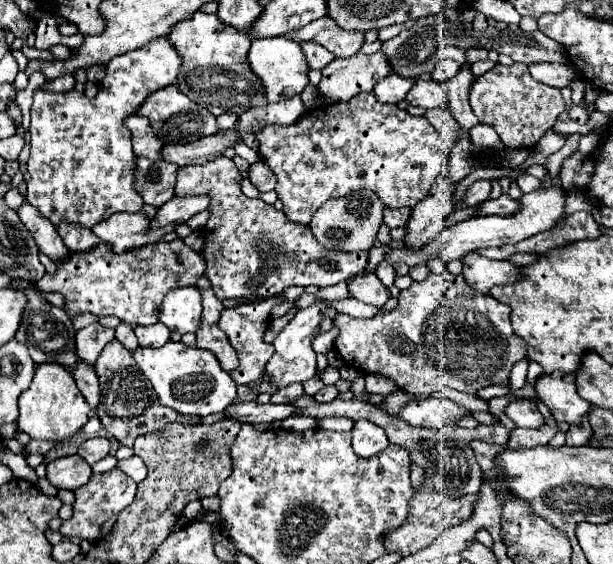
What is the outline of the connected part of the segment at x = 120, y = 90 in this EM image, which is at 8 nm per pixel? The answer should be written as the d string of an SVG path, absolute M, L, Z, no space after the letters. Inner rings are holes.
M161 36L157 40L151 40L149 44L145 44L145 48L137 48L137 52L125 52L125 56L115 56L109 64L106 66L106 76L99 86L99 92L93 96L93 98L87 98L83 92L77 92L77 90L69 90L69 92L45 92L43 88L35 90L35 96L33 96L33 106L31 106L31 128L29 128L29 134L31 134L31 158L27 162L27 170L31 174L31 180L27 184L27 202L33 204L37 210L41 210L41 214L51 220L53 226L59 226L63 222L67 224L79 224L83 228L93 228L93 224L97 224L97 220L105 220L105 216L113 216L117 212L129 212L129 214L135 214L143 208L143 200L141 200L141 194L133 188L135 184L135 152L133 152L133 144L131 144L131 132L129 128L125 128L125 118L137 114L137 108L147 100L147 96L151 92L157 92L161 88L167 88L169 84L173 84L177 80L177 74L181 70L181 56L175 52L169 36Z

